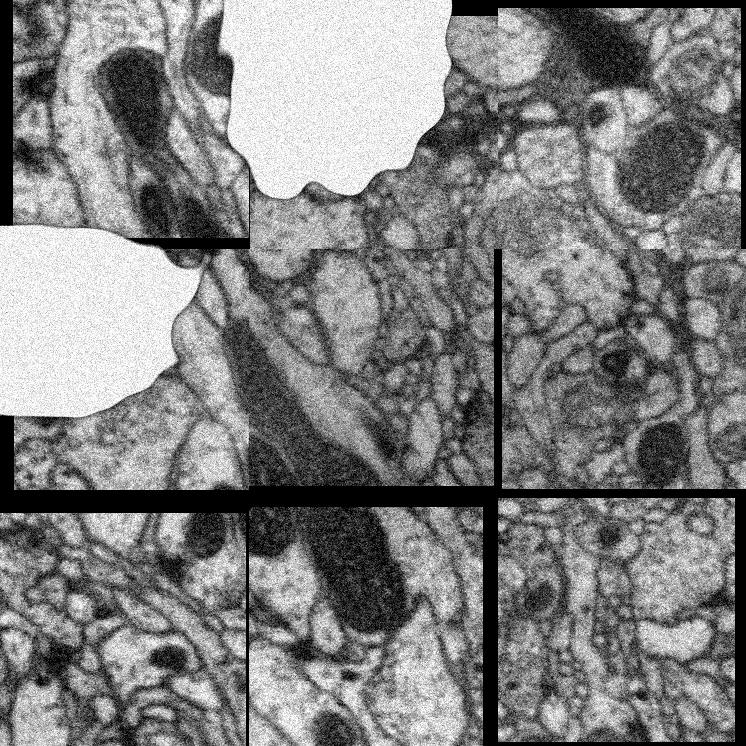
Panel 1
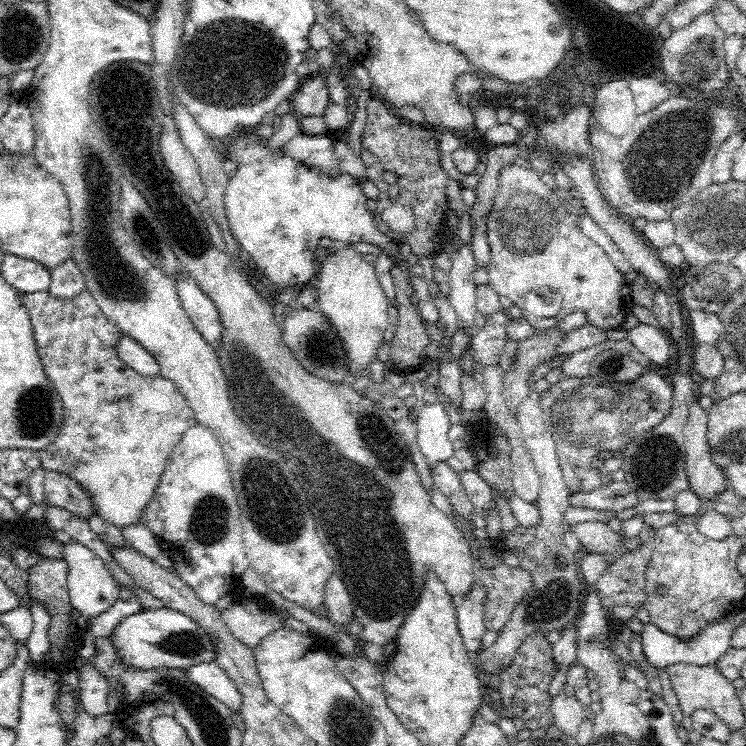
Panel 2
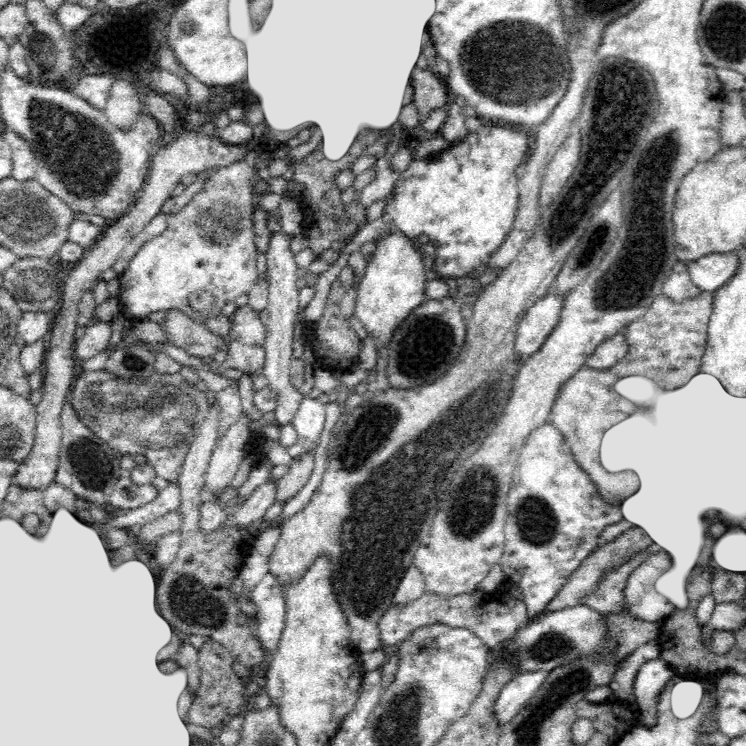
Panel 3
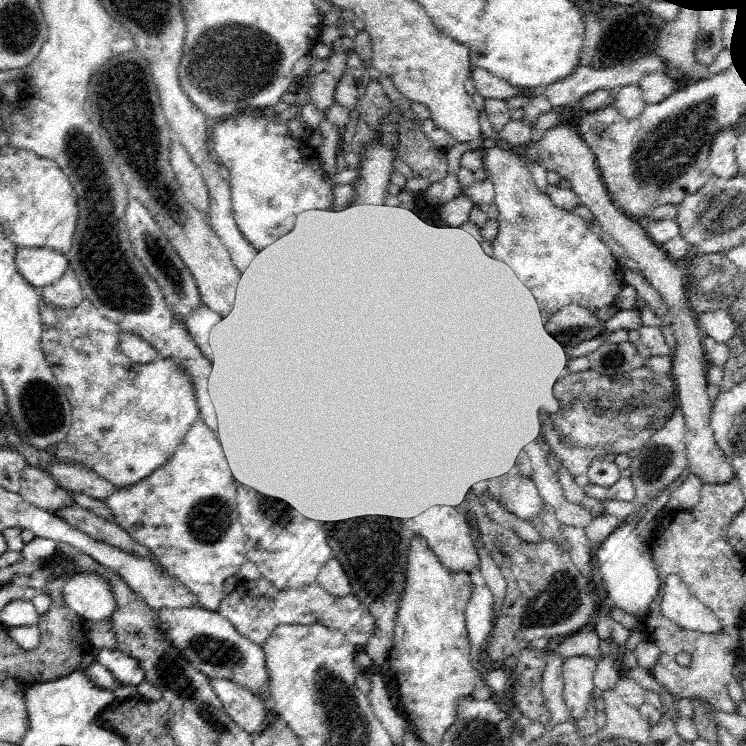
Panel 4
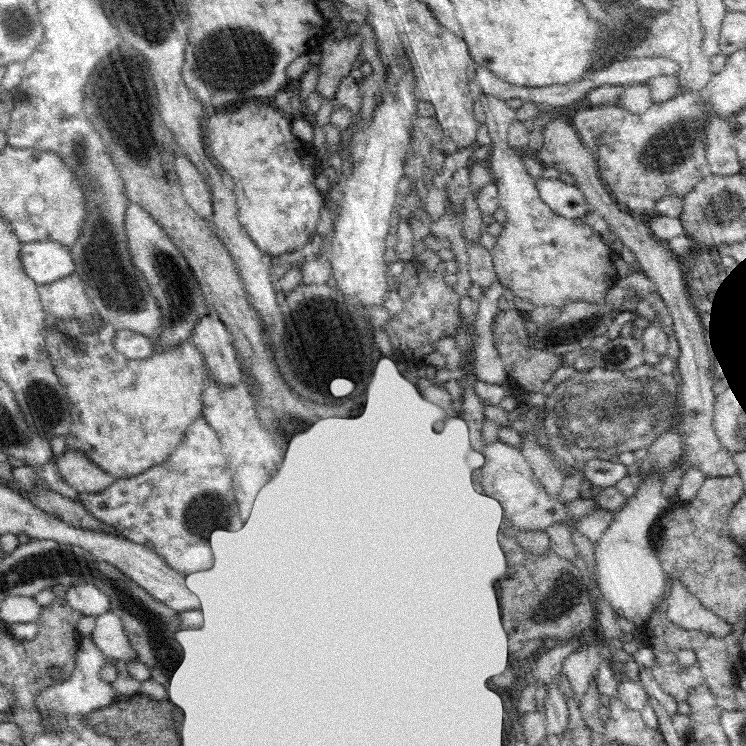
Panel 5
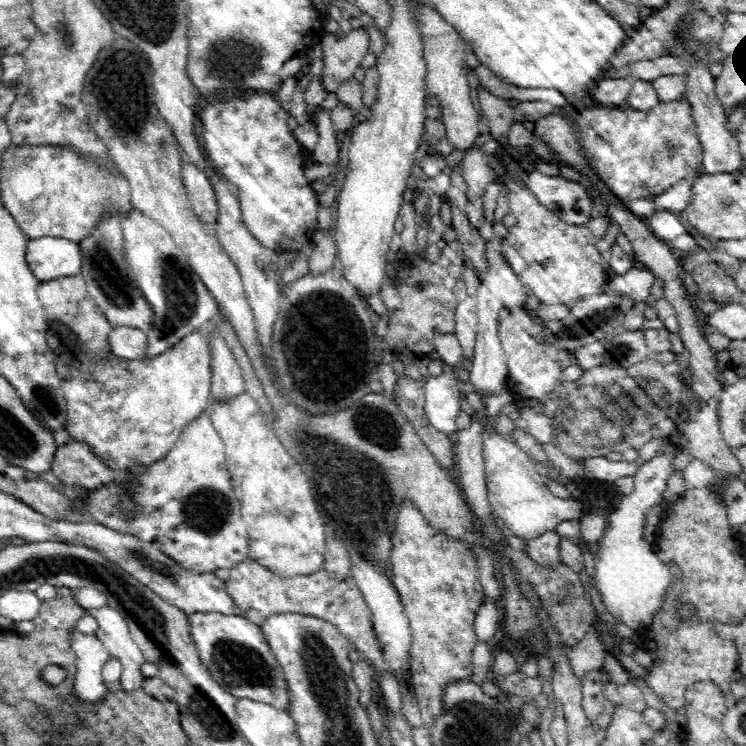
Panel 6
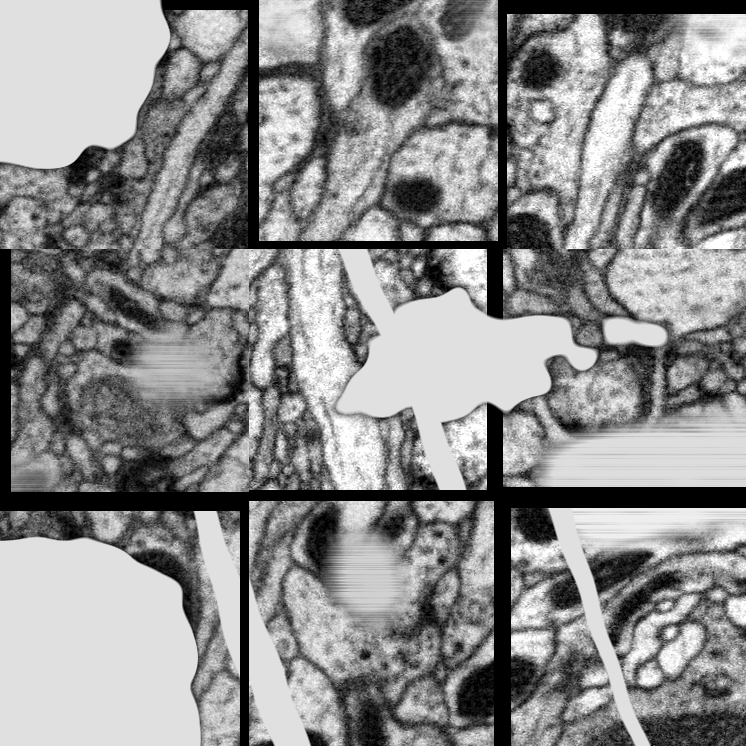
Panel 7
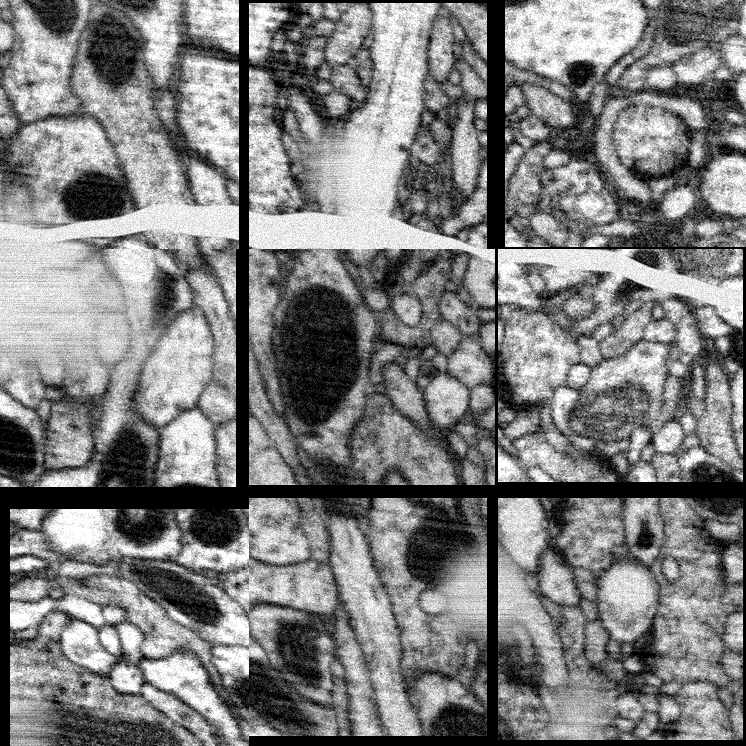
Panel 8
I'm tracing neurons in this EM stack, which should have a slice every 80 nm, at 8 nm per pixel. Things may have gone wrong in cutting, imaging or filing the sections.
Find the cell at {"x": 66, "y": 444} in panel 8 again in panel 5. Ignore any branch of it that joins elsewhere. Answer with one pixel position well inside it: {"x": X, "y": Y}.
{"x": 86, "y": 477}

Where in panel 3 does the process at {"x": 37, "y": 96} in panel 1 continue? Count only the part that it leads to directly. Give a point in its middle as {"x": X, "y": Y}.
{"x": 735, "y": 127}

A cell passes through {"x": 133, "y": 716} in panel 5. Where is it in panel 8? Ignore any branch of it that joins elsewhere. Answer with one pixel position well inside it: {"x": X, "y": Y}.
{"x": 62, "y": 722}

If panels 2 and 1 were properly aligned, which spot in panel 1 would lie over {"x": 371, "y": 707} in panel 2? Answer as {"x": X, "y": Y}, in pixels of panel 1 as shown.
{"x": 356, "y": 716}

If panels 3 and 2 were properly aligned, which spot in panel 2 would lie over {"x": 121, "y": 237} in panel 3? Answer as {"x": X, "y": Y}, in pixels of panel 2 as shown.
{"x": 624, "y": 237}

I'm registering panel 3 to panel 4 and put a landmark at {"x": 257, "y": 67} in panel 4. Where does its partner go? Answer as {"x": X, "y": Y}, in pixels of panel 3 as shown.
{"x": 488, "y": 67}

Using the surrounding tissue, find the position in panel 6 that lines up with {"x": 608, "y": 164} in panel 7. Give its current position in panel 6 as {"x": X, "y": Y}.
{"x": 385, "y": 644}

